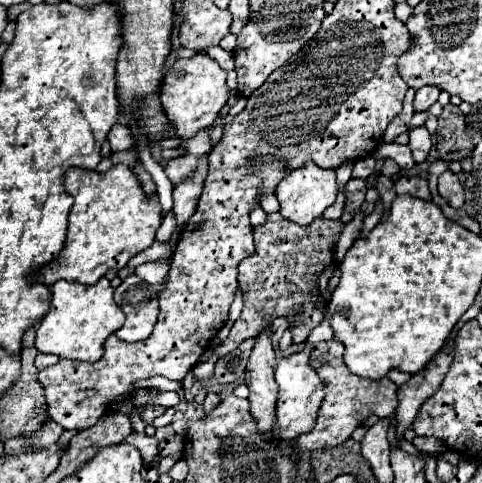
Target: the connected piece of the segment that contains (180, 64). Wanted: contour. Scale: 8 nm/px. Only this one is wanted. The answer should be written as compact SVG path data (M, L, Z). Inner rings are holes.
M198 54L192 58L178 58L164 74L160 102L170 122L176 124L180 136L190 138L196 130L210 126L218 116L220 108L228 100L228 86L226 86L226 72L218 66L214 58L208 54Z

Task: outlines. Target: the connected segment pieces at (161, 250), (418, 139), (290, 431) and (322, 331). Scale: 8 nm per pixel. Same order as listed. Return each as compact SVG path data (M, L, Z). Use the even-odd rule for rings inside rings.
M154 242L148 250L142 250L140 254L132 256L132 258L130 258L130 262L128 262L128 266L136 268L136 266L146 264L146 262L156 262L156 260L162 260L162 258L166 258L166 254L168 254L170 250L172 250L170 242Z
M424 126L410 128L410 130L408 130L408 136L410 136L408 146L410 146L410 150L412 150L414 160L416 160L416 162L422 162L422 160L428 156L430 148L432 148L432 142L430 142L430 134L428 134L428 130L426 130Z
M300 350L288 358L282 358L276 366L276 384L278 384L278 398L276 398L276 422L274 422L274 434L282 440L294 440L304 432L310 432L314 428L314 422L318 418L318 408L322 402L324 386L316 374L316 370L308 364L308 350Z
M326 306L324 308L324 318L322 318L322 322L310 332L310 336L308 336L308 344L316 344L316 340L330 340L332 338L332 326L330 326L330 308Z

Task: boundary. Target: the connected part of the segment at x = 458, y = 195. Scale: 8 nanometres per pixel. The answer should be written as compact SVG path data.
M446 170L440 178L438 178L438 192L440 196L452 206L452 208L460 208L464 204L464 188L458 180L458 176L450 170Z

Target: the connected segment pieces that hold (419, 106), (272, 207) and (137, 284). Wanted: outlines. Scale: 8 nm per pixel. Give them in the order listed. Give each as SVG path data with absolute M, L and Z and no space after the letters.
M422 86L422 88L418 88L416 98L414 98L414 110L420 112L420 110L430 108L438 100L438 94L440 94L438 86Z
M268 192L268 194L264 194L264 196L262 196L260 206L262 206L262 210L264 210L266 214L272 214L272 212L278 212L278 210L280 210L278 200L276 200L276 196L274 196L272 192Z
M130 274L114 290L114 300L126 314L126 322L116 332L116 336L124 342L138 342L148 338L158 320L156 288L136 274Z

